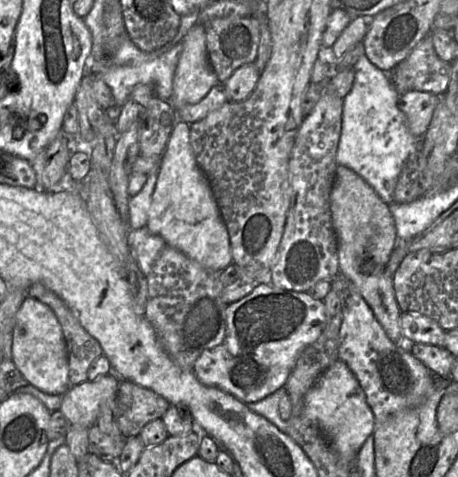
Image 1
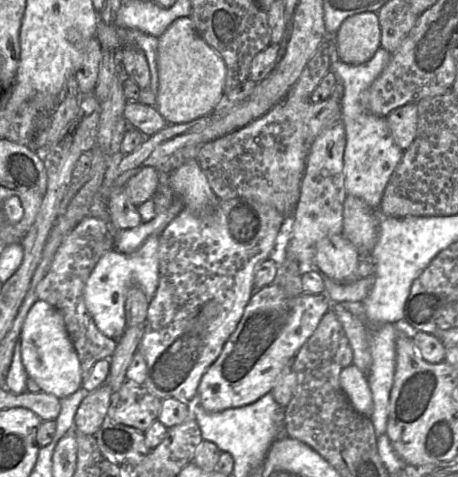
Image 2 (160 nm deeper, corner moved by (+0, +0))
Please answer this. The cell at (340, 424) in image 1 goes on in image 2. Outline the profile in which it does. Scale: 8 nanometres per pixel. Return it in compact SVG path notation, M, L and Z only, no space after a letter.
M351 363L341 370L339 382L353 408L360 414L370 417L373 399L365 374Z

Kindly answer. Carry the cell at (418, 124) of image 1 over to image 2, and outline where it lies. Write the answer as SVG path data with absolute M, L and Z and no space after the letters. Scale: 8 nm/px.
M408 103L396 108L389 113L386 120L395 144L404 152L413 143L417 134L417 104Z

